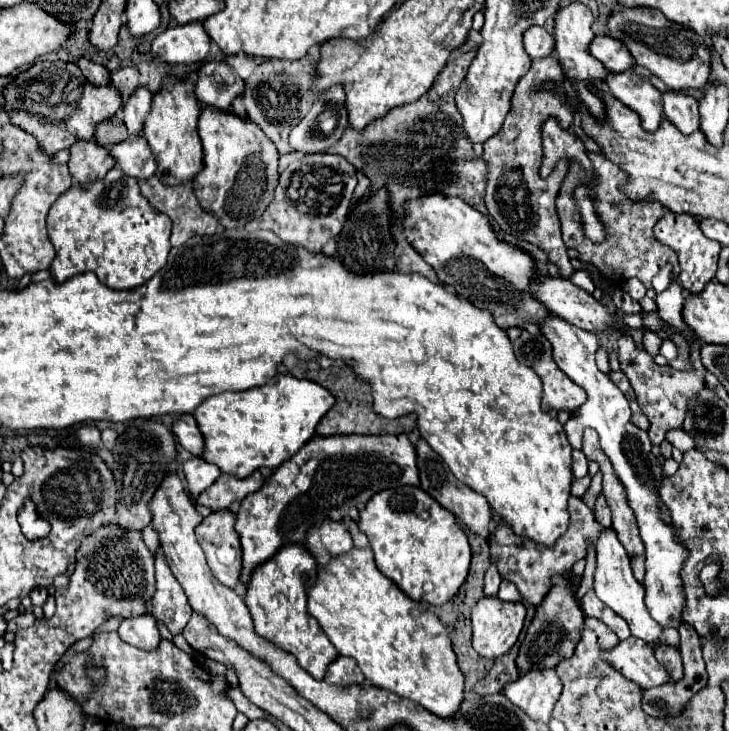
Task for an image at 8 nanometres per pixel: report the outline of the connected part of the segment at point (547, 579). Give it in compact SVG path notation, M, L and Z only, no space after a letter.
M575 496L569 498L569 514L571 514L569 528L563 534L563 538L557 538L557 542L553 546L541 546L537 542L531 542L529 538L517 536L511 530L511 526L507 526L507 522L503 522L503 520L497 522L497 528L489 538L491 564L495 564L501 578L513 582L517 586L517 590L521 592L521 596L533 606L539 606L543 602L543 598L551 590L553 576L567 576L571 572L571 566L577 560L587 556L589 544L597 544L597 540L603 532L603 526L595 520L593 510L581 498L575 498Z

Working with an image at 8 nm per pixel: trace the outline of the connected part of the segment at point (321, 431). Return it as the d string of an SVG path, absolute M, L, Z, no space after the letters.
M289 354L283 360L287 372L295 378L305 378L311 382L317 382L319 386L325 386L333 398L335 404L331 406L331 410L323 416L323 420L317 426L317 434L319 436L335 436L335 434L365 434L365 436L373 436L373 434L409 434L415 428L415 416L407 416L407 418L399 418L399 420L387 420L387 418L379 418L373 414L371 408L371 390L367 390L365 382L359 382L349 370L323 370L319 364L315 364L315 360L311 362L295 362L295 356Z

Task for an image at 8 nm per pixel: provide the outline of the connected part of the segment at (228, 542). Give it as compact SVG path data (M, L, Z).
M219 510L211 512L195 528L197 542L207 556L207 564L213 576L227 588L235 588L239 584L241 568L241 546L233 526L235 514L229 510Z

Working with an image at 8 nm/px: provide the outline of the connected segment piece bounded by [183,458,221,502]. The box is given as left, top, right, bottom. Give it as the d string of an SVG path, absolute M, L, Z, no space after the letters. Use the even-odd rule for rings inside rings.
M191 458L183 464L183 472L187 478L187 488L189 488L189 496L195 502L199 498L199 494L203 490L207 490L217 476L221 474L221 470L217 466L211 466L209 462L203 462L201 458Z

